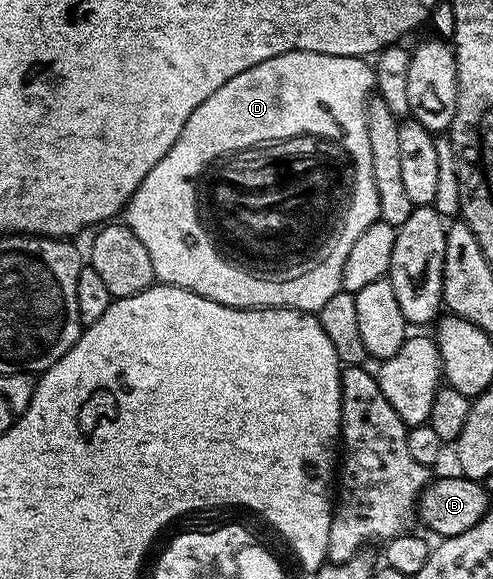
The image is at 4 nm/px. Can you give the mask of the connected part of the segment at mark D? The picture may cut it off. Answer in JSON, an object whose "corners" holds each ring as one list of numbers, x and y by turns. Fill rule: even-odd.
{"corners":[[287,52,274,58,266,58,266,62,258,62,258,66,250,66,250,70,242,70,238,78,230,78,222,90,214,90,198,110,190,114,186,126,182,126,182,134,178,134,178,142,166,150,166,158,142,178,138,190,128,199,122,213,123,223,129,230,138,234,138,242,146,246,146,254,150,254,150,262,154,266,156,280,162,284,173,284,179,288,190,290,202,298,210,298,222,306,231,308,289,308,303,312,320,313,329,298,334,298,342,290,342,266,346,262,346,254,354,246,354,241,374,221,380,219,378,210,378,190,374,190,374,174,370,166,370,137,366,135,366,110,368,101,376,87,373,65,359,56,331,56,317,52],[312,135,317,138,325,136,336,144,341,144,348,151,352,164,356,167,356,180,351,181,352,197,348,199,348,209,336,236,331,250,323,260,310,270,289,275,289,280,271,280,268,276,255,276,236,264,231,264,226,257,220,256,218,249,212,245,206,229,200,225,198,208,198,184,192,179,203,177,211,160,219,158,223,152,240,152,250,150,254,142,264,142,265,136]]}

